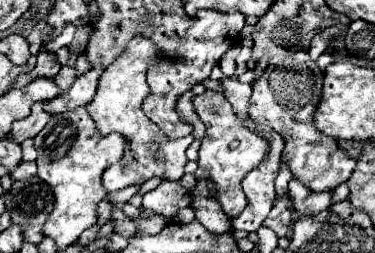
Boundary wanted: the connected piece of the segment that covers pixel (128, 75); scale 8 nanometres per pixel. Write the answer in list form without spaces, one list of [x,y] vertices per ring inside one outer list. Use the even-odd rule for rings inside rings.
[[[134,36],[128,42],[128,48],[122,52],[120,58],[116,58],[100,76],[96,96],[88,104],[88,112],[92,120],[96,122],[98,130],[102,134],[110,132],[120,132],[124,138],[130,140],[130,148],[134,154],[133,164],[124,165],[121,162],[112,164],[104,171],[102,184],[108,192],[122,190],[130,184],[142,184],[144,180],[152,176],[160,176],[164,180],[180,180],[184,176],[184,164],[188,162],[186,158],[186,148],[192,144],[194,137],[188,135],[179,139],[171,139],[164,136],[154,122],[146,118],[142,112],[142,102],[150,96],[150,88],[146,84],[146,74],[150,66],[158,66],[162,62],[162,54],[158,54],[158,48],[154,42],[150,42],[146,36]],[[138,166],[146,172],[136,172]]]

